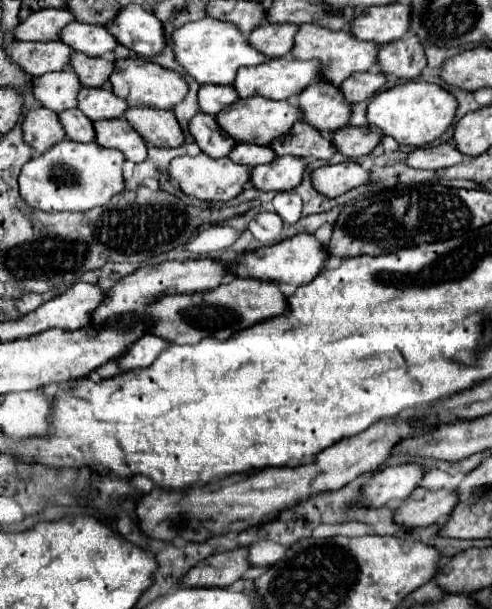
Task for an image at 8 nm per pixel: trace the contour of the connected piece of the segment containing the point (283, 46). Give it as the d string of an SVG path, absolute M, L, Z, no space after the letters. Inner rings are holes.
M262 23L248 35L248 41L268 57L282 57L292 47L292 35L296 35L296 27L292 27L292 23L284 23L284 27L280 27L280 23Z

